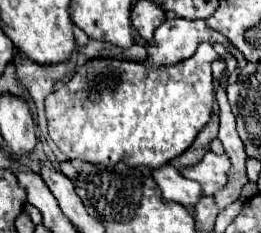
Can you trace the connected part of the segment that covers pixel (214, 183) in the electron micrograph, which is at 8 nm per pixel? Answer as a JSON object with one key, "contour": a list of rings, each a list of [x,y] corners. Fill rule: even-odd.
{"contour":[[[208,152],[196,166],[184,168],[182,176],[200,182],[202,192],[206,196],[214,196],[218,190],[222,190],[228,184],[230,168],[232,168],[232,162],[226,152],[224,154]]]}

